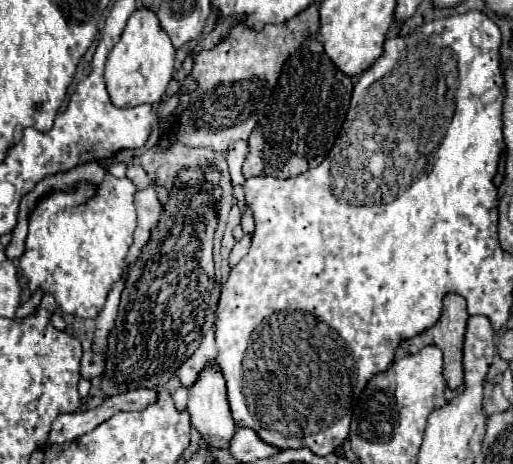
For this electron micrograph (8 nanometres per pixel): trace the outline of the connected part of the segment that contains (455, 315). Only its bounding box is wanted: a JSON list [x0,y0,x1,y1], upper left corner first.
[402,295,468,391]

